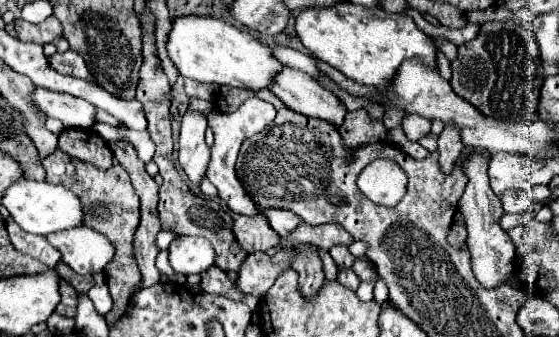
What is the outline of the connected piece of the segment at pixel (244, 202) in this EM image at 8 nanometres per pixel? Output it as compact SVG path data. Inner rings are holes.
M250 97L234 113L222 113L214 110L208 113L207 116L208 125L212 127L214 132L214 145L212 145L212 157L210 157L210 165L206 169L206 177L218 189L220 199L224 199L234 213L256 215L258 209L252 203L252 199L246 195L244 187L238 183L238 177L236 177L236 171L234 171L234 163L236 163L236 157L238 157L242 141L248 139L254 133L260 133L264 127L268 127L274 121L274 117L276 117L276 109L270 103L266 103L266 101L258 99L258 97Z

